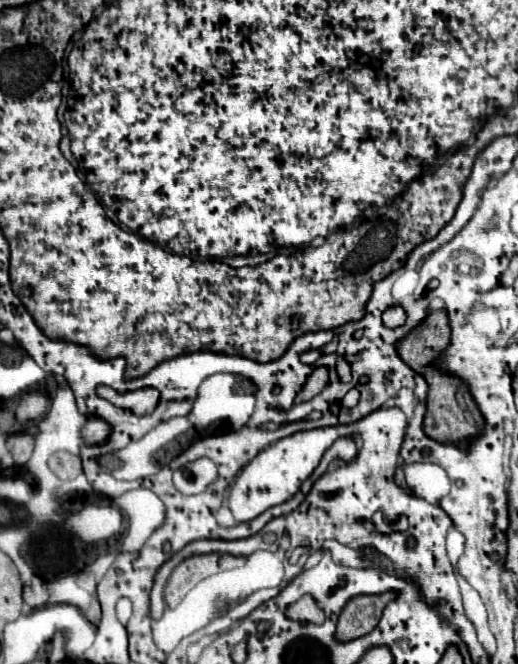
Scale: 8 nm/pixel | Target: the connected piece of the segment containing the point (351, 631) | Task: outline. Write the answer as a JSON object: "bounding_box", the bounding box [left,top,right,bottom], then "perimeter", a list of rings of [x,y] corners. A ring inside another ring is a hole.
{"bounding_box":[337,590,397,642],"perimeter":[[[389,590],[387,594],[381,594],[381,596],[351,598],[339,616],[337,638],[345,642],[345,640],[353,640],[369,634],[377,626],[383,606],[393,598],[397,598],[395,590],[393,592]]]}

